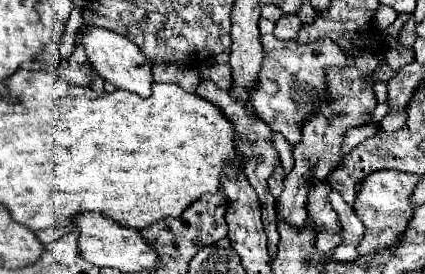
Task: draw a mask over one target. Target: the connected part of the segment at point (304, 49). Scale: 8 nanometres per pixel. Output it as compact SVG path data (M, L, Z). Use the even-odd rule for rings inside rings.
M261 34L261 44L264 51L263 70L257 80L257 88L249 94L249 102L255 114L273 130L281 132L289 144L299 144L303 122L309 120L327 98L325 70L329 66L353 66L355 62L335 40L327 36L317 38L311 44L299 44L295 40L277 40L273 34Z

